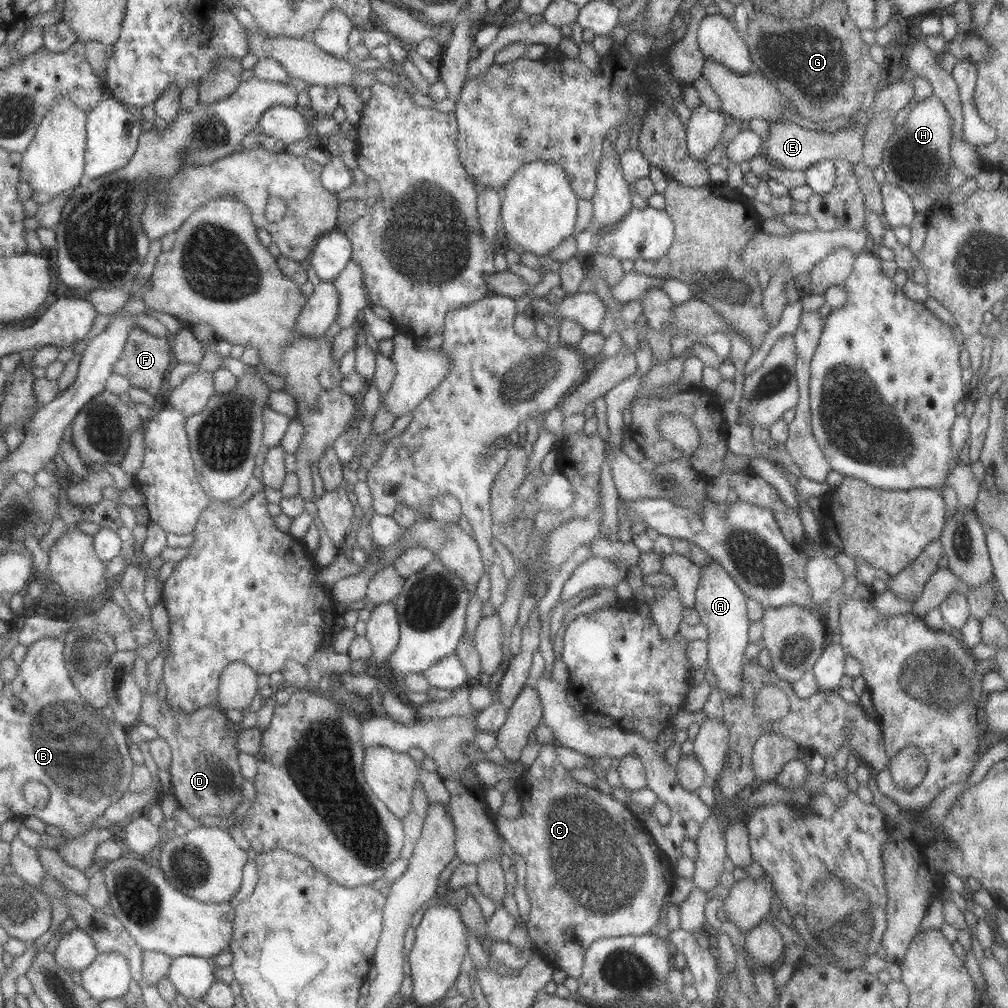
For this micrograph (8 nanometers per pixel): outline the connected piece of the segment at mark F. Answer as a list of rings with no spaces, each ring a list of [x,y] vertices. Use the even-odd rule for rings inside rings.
[[[136,327],[128,339],[122,358],[115,364],[115,373],[126,376],[136,388],[144,388],[160,397],[166,374],[174,360],[173,338],[160,338]]]

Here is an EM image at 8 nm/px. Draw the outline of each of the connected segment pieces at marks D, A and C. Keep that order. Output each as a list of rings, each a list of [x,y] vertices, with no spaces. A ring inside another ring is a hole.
[[[149,690],[143,700],[142,722],[156,728],[158,736],[172,746],[172,785],[180,806],[196,818],[202,816],[229,817],[244,802],[246,778],[240,766],[238,736],[240,731],[220,706],[187,712],[175,710],[167,699],[160,700]]]
[[[710,559],[708,566],[700,566],[698,588],[696,589],[695,609],[700,623],[708,628],[707,666],[714,671],[718,690],[723,696],[734,696],[743,683],[742,671],[746,663],[745,648],[750,642],[746,596],[736,581],[717,562]]]
[[[556,743],[544,745],[538,758],[528,766],[526,772],[516,778],[515,789],[521,798],[522,812],[518,818],[508,820],[497,814],[496,824],[499,825],[500,834],[504,840],[511,846],[515,853],[521,854],[527,864],[527,875],[525,891],[530,899],[530,912],[525,920],[527,924],[528,937],[532,943],[531,951],[539,955],[546,963],[553,966],[556,970],[566,972],[568,977],[578,979],[583,970],[583,961],[588,948],[602,938],[612,938],[618,936],[642,936],[646,933],[655,932],[659,924],[659,918],[662,916],[661,908],[666,907],[668,896],[676,880],[674,867],[667,856],[656,845],[653,837],[649,834],[643,820],[634,814],[630,807],[617,801],[613,796],[603,793],[594,787],[588,787],[575,781],[560,763],[557,756],[558,745]],[[565,930],[572,930],[574,937],[566,938]]]

